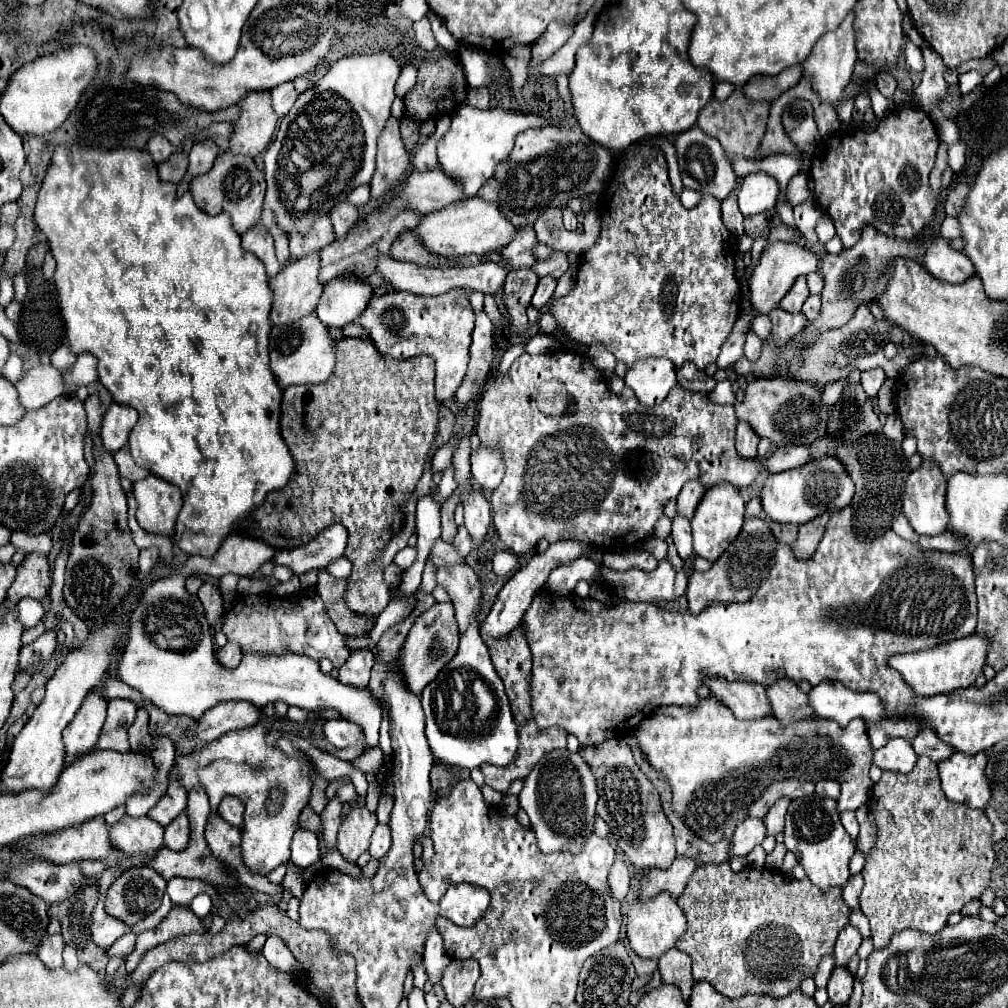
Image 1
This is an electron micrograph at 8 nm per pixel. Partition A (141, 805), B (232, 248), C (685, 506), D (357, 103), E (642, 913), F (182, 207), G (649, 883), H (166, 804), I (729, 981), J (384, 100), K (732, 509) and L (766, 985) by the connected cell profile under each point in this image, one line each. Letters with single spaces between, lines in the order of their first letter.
A
B F
C
D J
E
G
H
I L
K

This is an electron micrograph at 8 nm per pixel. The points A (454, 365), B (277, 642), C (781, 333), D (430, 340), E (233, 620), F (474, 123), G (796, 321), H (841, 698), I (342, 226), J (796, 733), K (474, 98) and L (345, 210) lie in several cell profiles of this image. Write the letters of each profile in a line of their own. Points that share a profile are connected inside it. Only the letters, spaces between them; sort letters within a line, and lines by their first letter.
A D
B E
C G
F
H
I L
J
K

